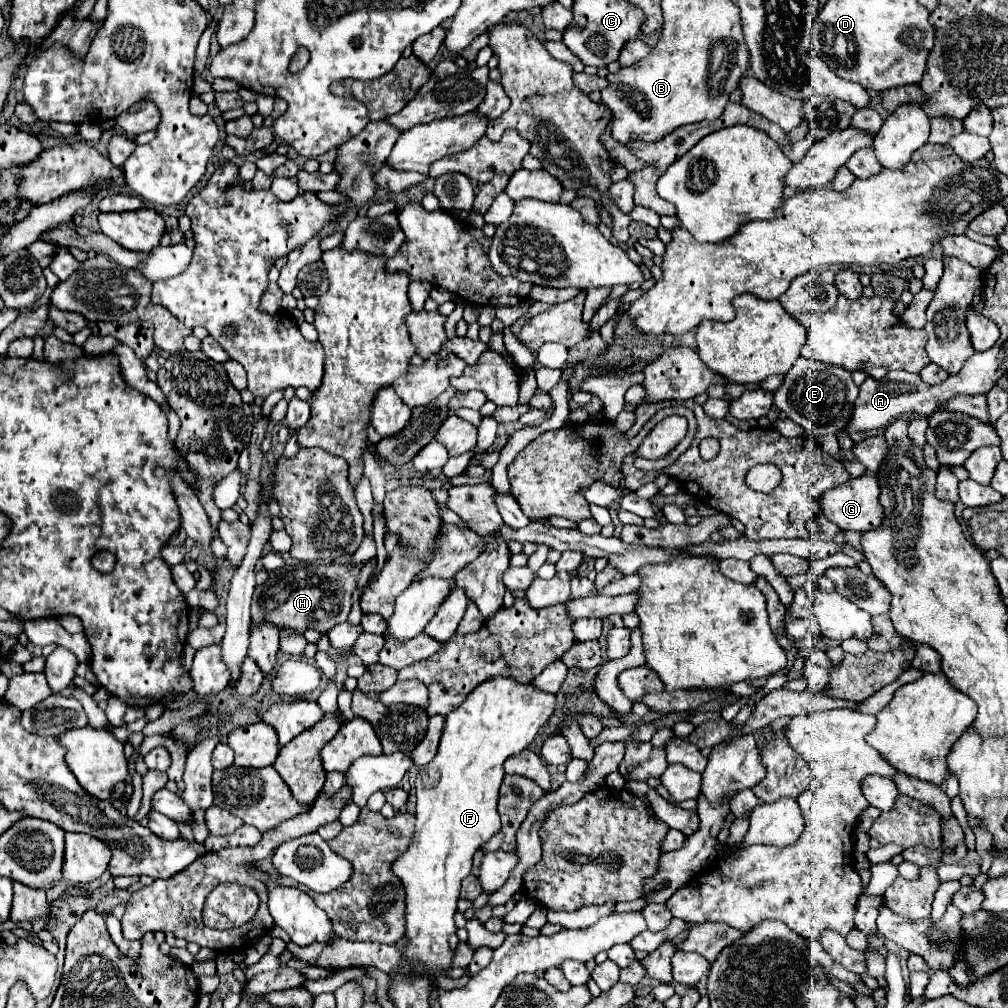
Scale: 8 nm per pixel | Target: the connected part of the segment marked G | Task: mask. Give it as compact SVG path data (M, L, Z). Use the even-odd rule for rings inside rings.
M864 474L860 478L850 478L846 484L836 486L822 494L820 506L828 520L832 520L840 530L856 530L860 534L874 530L882 524L882 504L880 504L880 486L874 474Z

